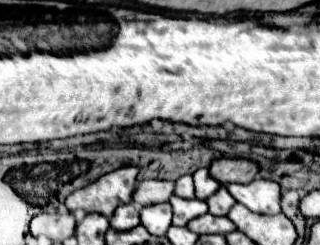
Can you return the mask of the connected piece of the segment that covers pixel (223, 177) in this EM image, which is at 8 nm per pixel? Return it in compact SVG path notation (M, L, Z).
M219 158L211 164L209 172L211 172L211 178L215 178L221 186L227 186L233 182L249 184L257 176L259 166L247 158Z

